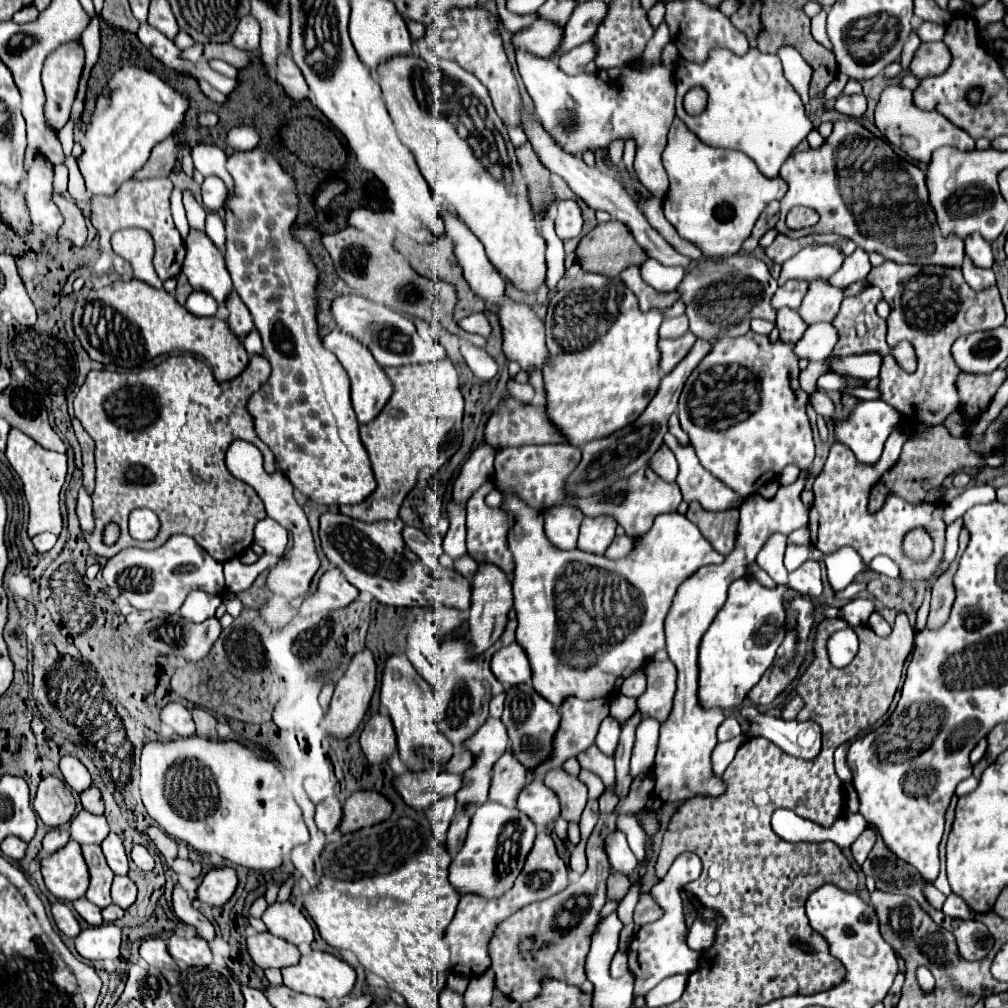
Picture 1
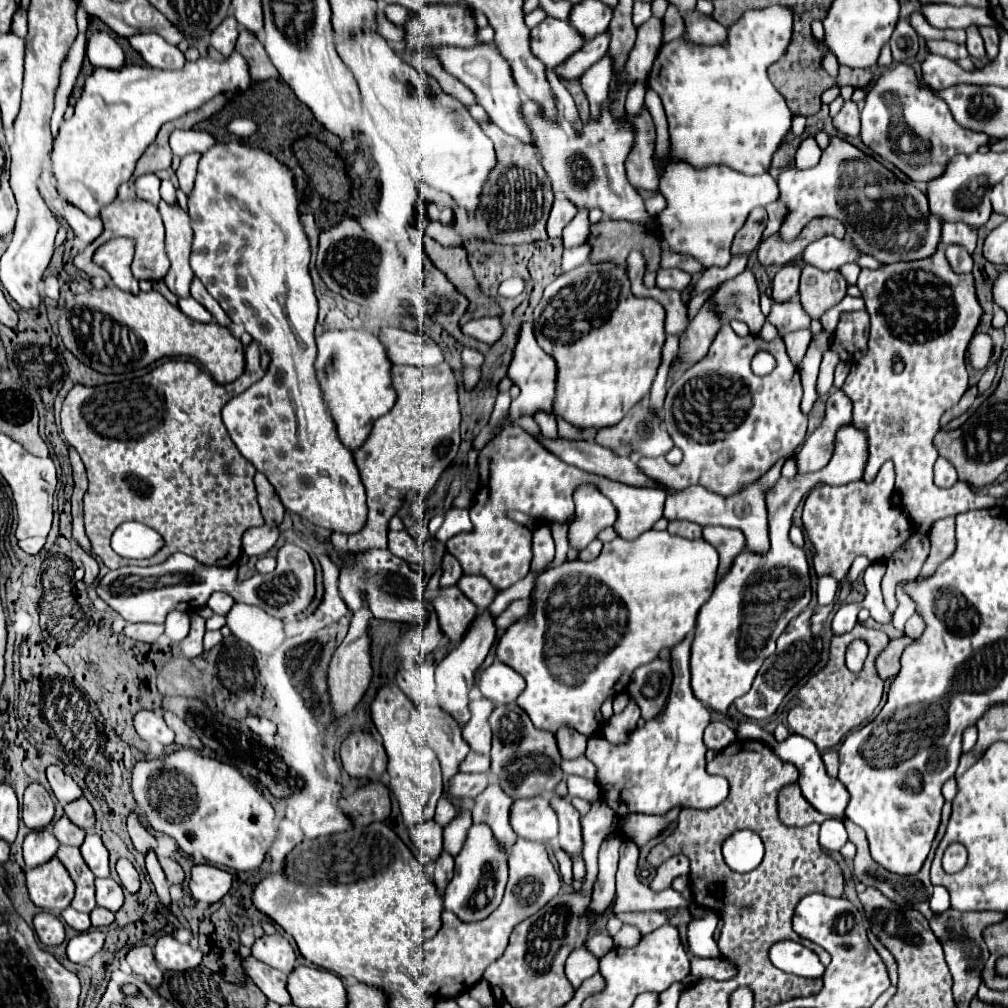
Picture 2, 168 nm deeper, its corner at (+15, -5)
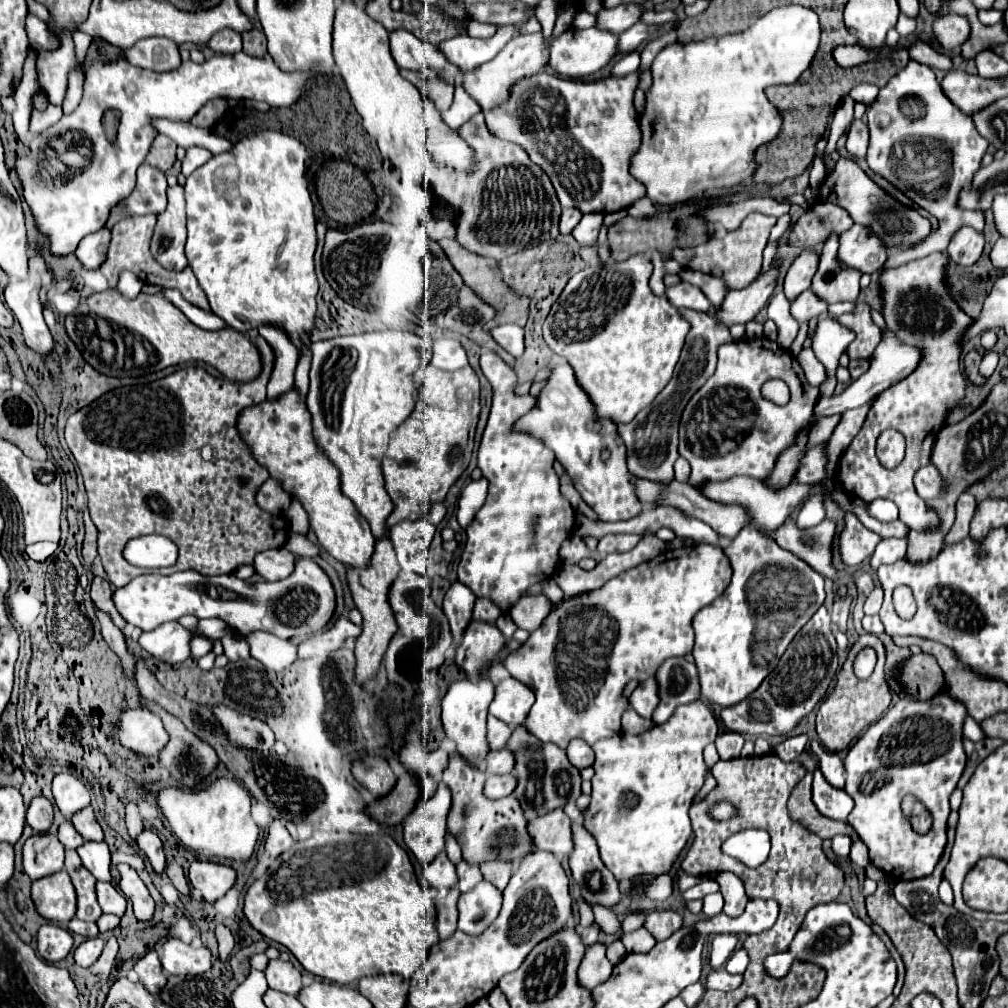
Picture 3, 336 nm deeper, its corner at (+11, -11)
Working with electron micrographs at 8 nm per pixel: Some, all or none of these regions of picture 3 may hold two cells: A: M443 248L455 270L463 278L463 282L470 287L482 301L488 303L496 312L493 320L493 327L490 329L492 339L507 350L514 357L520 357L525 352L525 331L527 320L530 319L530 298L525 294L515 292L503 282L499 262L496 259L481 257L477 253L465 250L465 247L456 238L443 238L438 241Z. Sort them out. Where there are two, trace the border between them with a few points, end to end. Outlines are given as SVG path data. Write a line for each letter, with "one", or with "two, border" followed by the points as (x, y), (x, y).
A: two, border (493, 326), (501, 323), (514, 323), (524, 327)

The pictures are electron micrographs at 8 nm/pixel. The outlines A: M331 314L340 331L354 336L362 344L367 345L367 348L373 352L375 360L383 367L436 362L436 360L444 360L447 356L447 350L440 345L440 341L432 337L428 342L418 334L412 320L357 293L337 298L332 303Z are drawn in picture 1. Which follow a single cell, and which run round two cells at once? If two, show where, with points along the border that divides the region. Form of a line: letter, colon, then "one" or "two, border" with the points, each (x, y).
A: one

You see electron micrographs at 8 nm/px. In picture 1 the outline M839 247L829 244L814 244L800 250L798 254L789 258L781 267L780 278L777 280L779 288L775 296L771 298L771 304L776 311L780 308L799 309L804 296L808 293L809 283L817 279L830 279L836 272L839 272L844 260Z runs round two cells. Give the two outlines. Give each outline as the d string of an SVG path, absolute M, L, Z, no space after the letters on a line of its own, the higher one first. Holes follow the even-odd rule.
M814 244L800 250L789 258L781 267L779 285L788 280L807 280L809 283L817 279L830 279L839 272L844 260L839 247L829 244Z
M788 280L776 289L775 296L771 298L772 307L776 311L785 307L799 309L804 296L808 293L808 288L807 280Z

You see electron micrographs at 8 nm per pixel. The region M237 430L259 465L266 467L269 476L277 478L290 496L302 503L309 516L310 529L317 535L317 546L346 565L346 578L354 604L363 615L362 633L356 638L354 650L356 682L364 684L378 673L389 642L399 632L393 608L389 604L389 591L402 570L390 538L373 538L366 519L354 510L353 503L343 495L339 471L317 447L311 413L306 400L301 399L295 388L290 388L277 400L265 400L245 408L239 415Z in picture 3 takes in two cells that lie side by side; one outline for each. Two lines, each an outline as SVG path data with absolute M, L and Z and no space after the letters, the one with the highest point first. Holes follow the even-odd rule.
M290 388L288 392L285 392L285 395L277 400L265 400L263 403L245 408L239 415L237 430L251 449L251 453L259 465L266 467L269 476L277 478L283 488L290 493L290 496L296 497L302 503L309 516L310 529L317 535L317 546L327 551L331 557L346 565L347 568L366 569L369 567L375 551L376 539L373 538L366 519L357 510L354 510L353 503L343 495L339 471L317 447L311 413L307 408L306 400L301 399L296 389Z
M390 538L376 540L375 551L372 556L371 564L366 569L347 568L347 582L353 595L354 604L357 606L362 617L362 633L356 638L355 658L356 669L355 677L358 684L364 684L371 680L377 673L382 662L384 662L385 652L391 639L399 632L398 623L394 617L394 611L389 604L389 591L394 585L394 580L402 572L397 563L395 550Z

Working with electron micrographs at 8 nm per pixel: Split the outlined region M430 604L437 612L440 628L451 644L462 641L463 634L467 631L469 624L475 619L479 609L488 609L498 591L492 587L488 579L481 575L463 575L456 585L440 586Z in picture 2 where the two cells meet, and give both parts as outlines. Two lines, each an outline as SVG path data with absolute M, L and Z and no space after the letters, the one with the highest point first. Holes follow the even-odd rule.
M463 575L456 587L468 597L478 609L488 609L498 591L492 587L488 579L481 575Z
M456 585L440 586L436 592L430 604L437 612L441 631L456 645L462 641L479 609Z

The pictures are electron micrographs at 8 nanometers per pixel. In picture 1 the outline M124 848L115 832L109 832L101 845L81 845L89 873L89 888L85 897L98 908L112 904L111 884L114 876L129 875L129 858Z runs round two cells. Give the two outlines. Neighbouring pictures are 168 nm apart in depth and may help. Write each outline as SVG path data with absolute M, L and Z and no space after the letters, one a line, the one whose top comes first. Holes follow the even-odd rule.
M109 832L108 837L101 842L102 851L114 875L129 875L129 858L124 851L120 836Z
M81 845L81 852L89 873L85 897L98 908L106 908L112 904L111 884L115 875L108 867L101 845Z

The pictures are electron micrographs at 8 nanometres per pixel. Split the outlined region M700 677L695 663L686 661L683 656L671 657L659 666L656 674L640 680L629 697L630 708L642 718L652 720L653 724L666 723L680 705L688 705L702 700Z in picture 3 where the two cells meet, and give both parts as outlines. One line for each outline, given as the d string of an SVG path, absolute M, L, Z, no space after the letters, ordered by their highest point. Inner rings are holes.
M683 656L666 659L657 669L655 678L659 702L652 715L653 724L666 723L680 705L703 699L697 666Z
M655 674L639 681L639 686L631 693L629 702L630 708L633 708L642 718L652 720L653 712L659 702Z

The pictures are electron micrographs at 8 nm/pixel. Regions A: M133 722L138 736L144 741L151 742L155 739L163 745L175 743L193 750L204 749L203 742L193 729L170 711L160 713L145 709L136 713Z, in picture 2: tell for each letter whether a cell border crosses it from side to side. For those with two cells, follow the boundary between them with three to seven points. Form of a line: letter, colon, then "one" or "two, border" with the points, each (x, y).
A: two, border (165, 713), (164, 723), (174, 733), (174, 742)

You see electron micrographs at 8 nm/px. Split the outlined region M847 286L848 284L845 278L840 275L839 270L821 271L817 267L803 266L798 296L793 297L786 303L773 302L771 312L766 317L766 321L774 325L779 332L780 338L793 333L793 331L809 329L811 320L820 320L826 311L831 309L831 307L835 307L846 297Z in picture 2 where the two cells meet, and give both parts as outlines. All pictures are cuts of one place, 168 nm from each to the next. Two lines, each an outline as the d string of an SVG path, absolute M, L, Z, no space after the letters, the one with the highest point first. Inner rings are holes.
M806 265L800 275L798 299L811 320L820 320L826 311L846 297L847 286L839 270L821 271Z
M798 296L793 297L786 303L773 302L772 304L771 312L766 317L766 321L774 325L780 338L793 333L793 331L809 329L811 319L809 314L802 309Z

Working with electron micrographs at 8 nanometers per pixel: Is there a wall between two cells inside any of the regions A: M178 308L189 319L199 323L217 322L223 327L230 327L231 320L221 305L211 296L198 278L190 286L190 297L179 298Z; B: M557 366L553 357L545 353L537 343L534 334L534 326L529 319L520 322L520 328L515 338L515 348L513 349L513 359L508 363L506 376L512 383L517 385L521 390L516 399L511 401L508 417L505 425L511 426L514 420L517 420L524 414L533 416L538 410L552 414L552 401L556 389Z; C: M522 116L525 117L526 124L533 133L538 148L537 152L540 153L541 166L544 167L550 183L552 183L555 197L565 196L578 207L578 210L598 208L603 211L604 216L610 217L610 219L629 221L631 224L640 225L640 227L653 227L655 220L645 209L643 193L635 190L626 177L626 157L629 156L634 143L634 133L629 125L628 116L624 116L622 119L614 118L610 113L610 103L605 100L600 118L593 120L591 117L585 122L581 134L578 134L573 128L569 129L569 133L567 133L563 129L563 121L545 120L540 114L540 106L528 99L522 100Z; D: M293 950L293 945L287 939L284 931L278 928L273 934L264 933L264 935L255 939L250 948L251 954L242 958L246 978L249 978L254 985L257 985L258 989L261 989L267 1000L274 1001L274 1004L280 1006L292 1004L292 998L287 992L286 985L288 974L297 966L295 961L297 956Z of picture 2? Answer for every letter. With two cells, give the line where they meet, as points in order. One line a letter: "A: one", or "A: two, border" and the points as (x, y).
A: two, border (190, 296), (210, 314), (214, 321)
B: one
C: one
D: two, border (251, 953), (263, 963), (278, 968), (287, 974)

